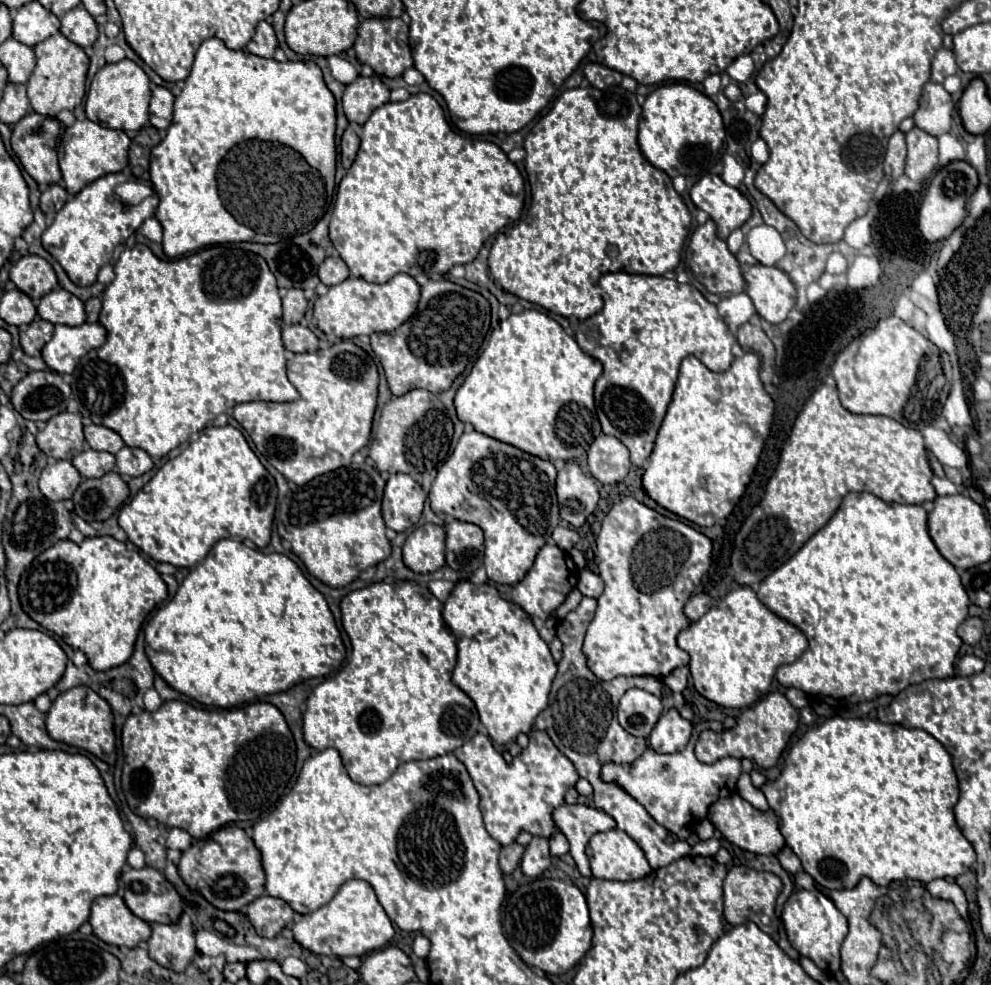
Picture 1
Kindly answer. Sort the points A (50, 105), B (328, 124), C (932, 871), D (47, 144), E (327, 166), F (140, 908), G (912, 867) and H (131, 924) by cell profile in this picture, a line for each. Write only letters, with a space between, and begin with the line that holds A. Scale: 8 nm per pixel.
A
B E
C G
D
F
H

